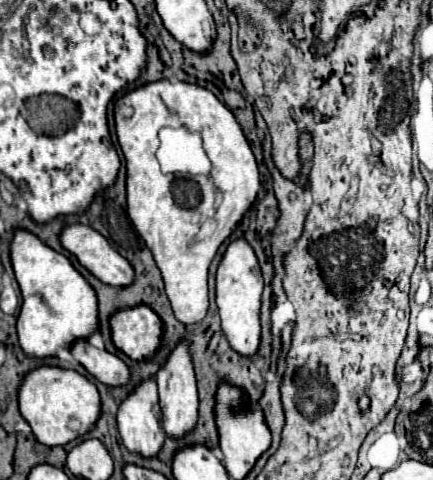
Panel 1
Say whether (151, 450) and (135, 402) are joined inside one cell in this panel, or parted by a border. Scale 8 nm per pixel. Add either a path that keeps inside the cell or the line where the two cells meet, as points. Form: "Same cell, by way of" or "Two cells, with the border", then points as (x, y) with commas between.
Same cell, by way of (140, 428)

